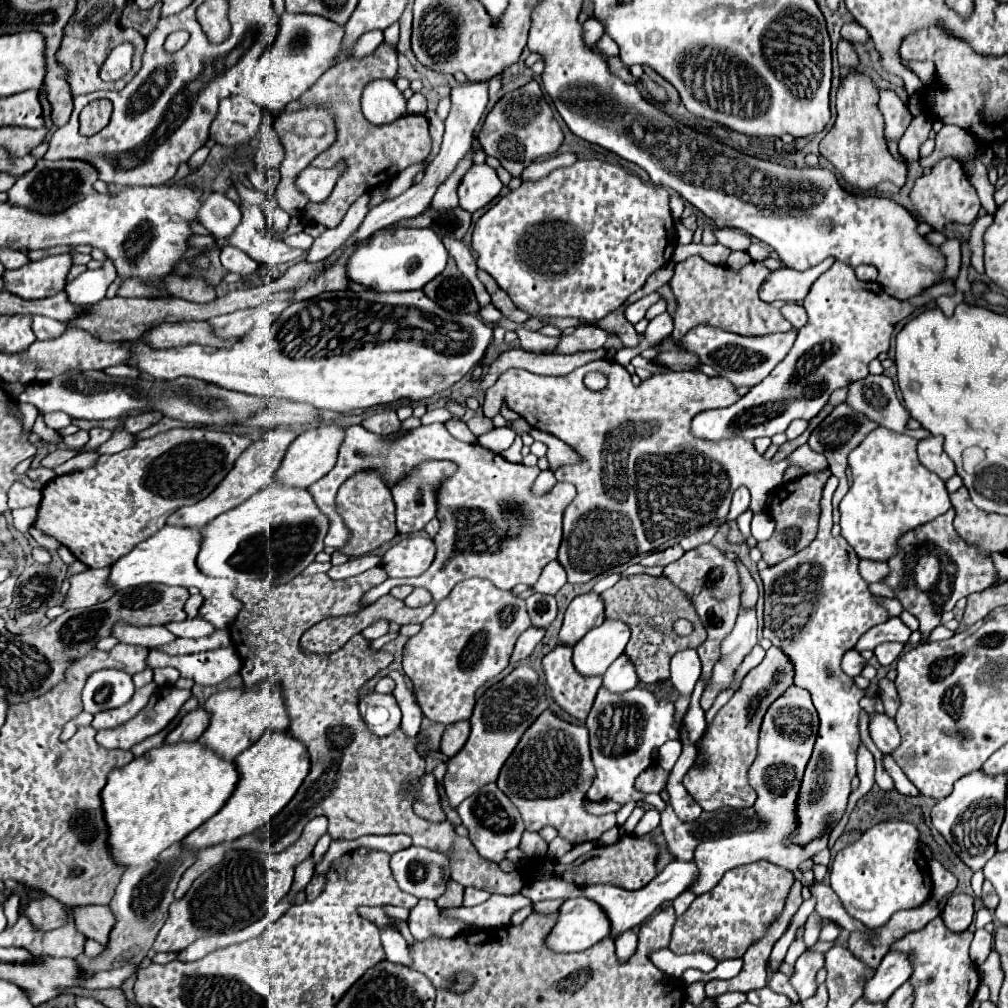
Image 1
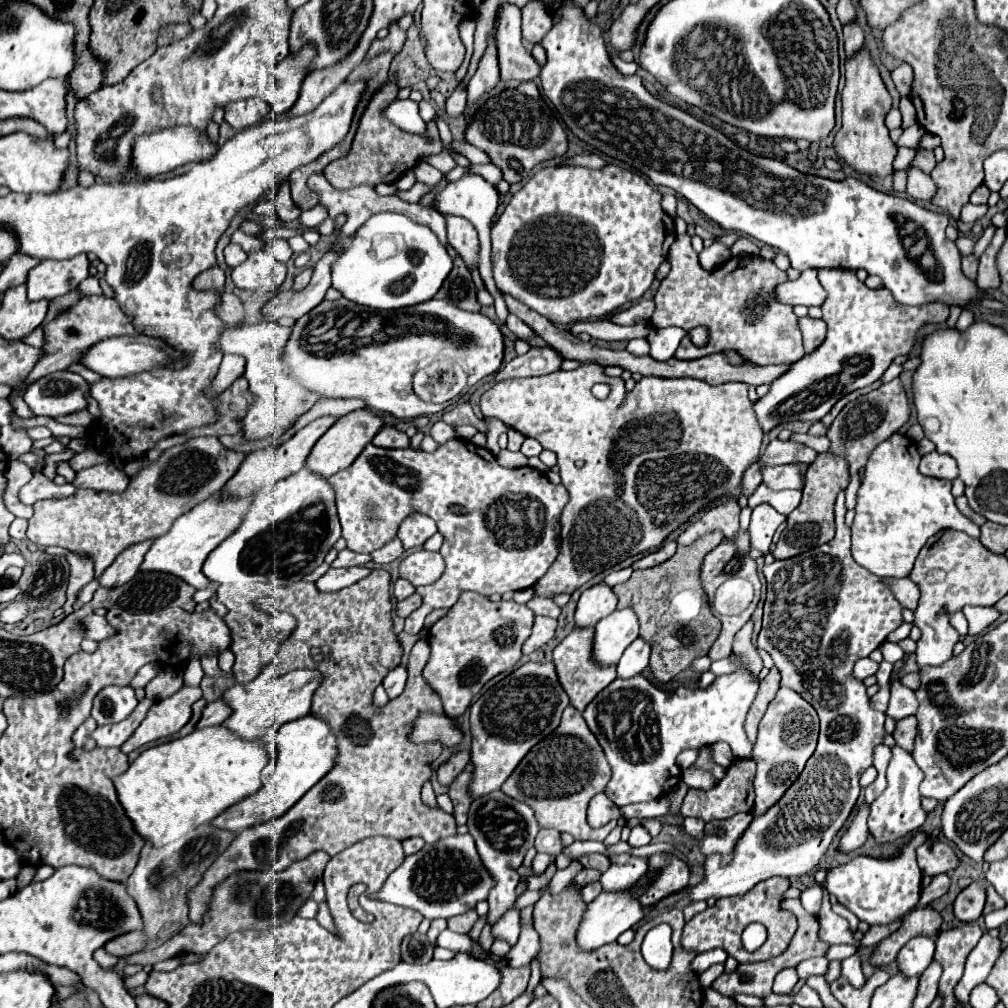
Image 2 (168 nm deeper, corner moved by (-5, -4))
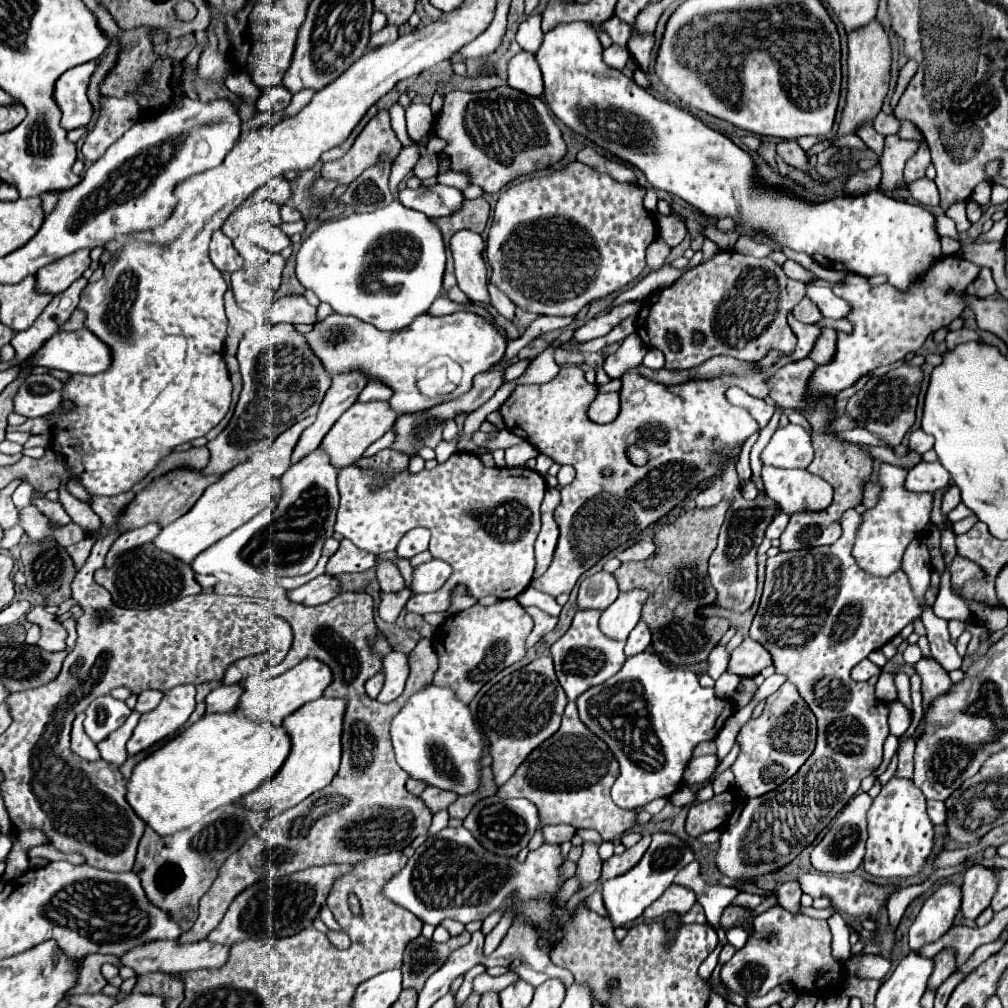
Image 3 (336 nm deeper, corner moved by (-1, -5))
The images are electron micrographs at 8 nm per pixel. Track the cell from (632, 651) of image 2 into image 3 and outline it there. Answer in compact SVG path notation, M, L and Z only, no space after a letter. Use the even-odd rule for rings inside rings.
M638 621L638 625L632 629L626 641L626 657L632 657L636 653L642 653L650 645L650 629L644 621Z

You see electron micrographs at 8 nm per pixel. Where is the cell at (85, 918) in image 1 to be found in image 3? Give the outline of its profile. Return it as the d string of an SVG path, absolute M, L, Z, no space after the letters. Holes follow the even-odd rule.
M152 941L152 945L140 945L140 949L132 949L122 957L122 965L132 967L138 975L150 971L164 971L164 973L180 973L180 971L196 971L196 969L212 969L222 967L230 957L230 945L220 945L212 941L198 941L180 945L178 941Z

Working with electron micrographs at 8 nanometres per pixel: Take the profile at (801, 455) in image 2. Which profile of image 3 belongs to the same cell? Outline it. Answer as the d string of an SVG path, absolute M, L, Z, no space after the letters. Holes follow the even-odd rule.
M788 423L776 429L770 443L762 451L762 461L774 467L808 467L814 459L814 447L804 427Z

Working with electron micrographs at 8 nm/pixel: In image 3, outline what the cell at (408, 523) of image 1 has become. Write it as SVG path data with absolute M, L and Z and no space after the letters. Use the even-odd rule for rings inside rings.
M412 529L412 533L406 533L402 537L400 545L396 547L396 553L398 553L398 557L412 559L414 555L428 549L428 541L430 541L428 529Z

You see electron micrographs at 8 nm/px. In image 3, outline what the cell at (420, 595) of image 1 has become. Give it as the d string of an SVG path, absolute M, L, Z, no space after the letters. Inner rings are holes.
M400 589L396 593L380 593L380 605L378 605L378 615L388 621L394 623L398 619L398 613L402 611L402 607L406 605L406 601L410 599L410 591L408 589Z

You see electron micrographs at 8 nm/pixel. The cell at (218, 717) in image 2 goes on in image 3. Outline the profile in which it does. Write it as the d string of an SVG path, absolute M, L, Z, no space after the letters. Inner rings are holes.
M234 683L234 685L220 685L218 689L214 689L208 697L206 697L206 707L208 713L226 713L230 709L234 709L240 701L242 695L242 685Z

